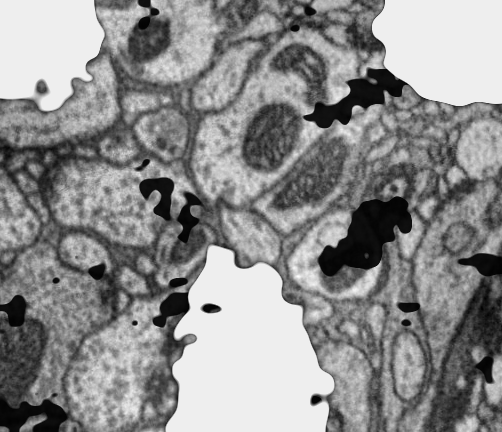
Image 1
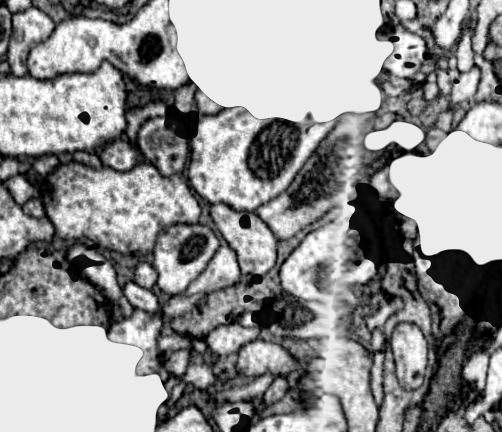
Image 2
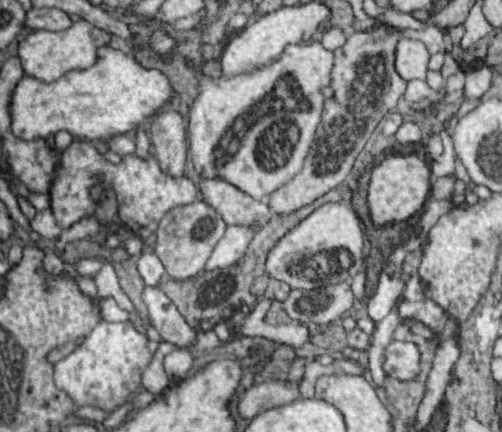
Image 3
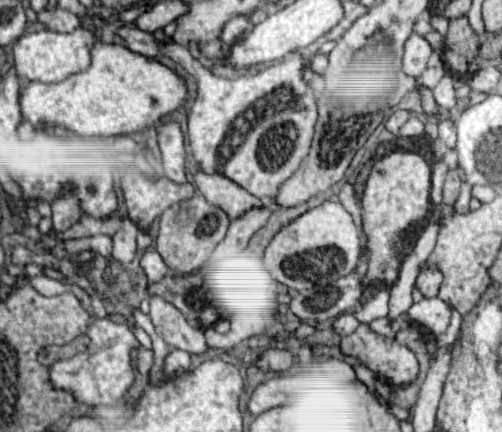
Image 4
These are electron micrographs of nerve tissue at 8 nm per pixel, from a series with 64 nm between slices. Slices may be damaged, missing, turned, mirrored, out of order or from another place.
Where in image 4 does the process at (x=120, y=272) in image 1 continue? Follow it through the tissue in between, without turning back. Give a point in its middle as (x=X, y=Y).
(x=169, y=324)

